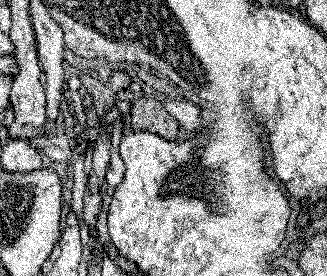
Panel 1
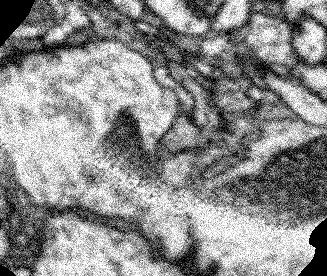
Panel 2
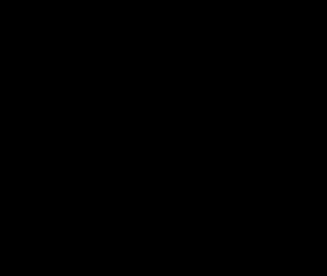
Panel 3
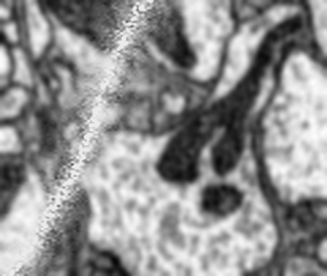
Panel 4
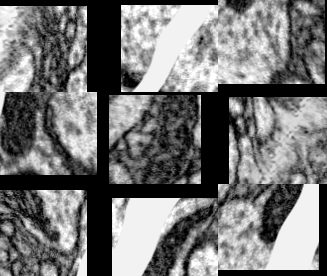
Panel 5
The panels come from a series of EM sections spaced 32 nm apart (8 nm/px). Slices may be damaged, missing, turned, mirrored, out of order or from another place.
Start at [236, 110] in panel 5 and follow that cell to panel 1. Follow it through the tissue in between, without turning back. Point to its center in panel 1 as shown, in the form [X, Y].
[1, 15]

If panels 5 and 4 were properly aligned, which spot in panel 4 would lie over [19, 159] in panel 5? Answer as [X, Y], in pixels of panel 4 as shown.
[224, 174]

